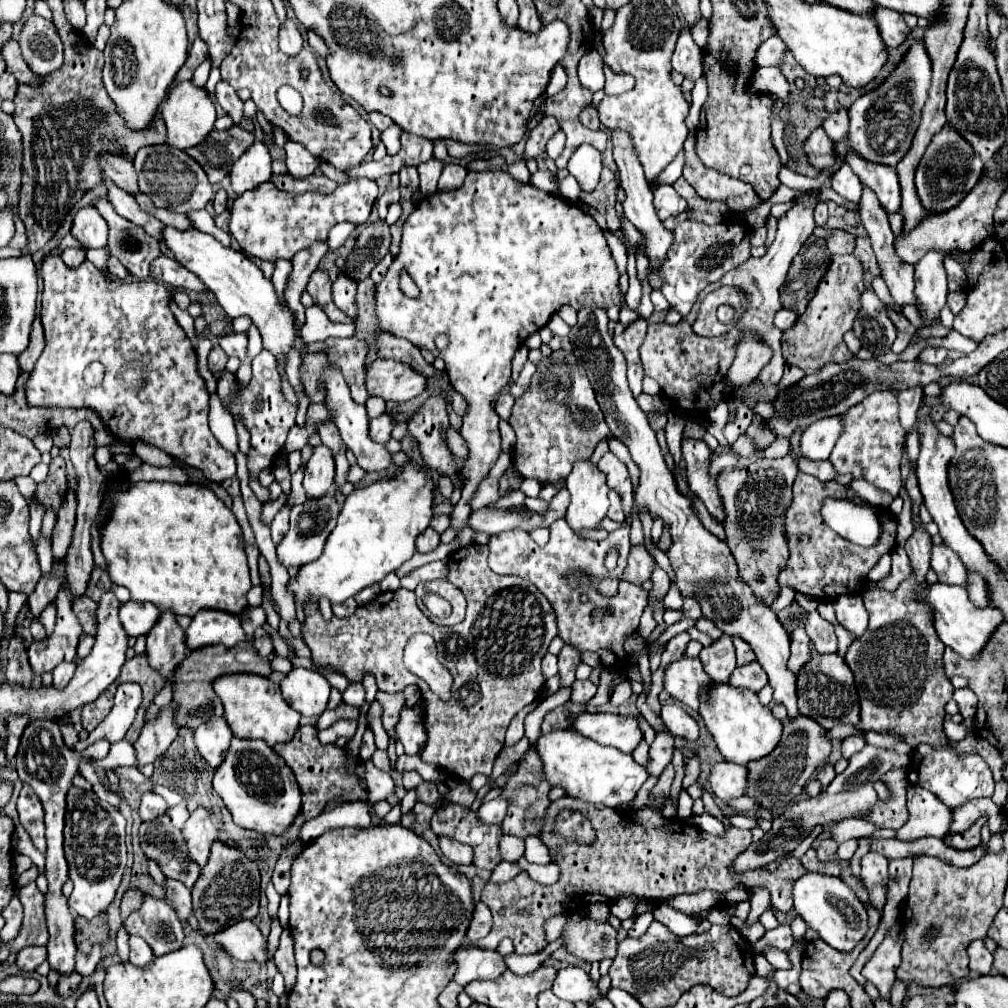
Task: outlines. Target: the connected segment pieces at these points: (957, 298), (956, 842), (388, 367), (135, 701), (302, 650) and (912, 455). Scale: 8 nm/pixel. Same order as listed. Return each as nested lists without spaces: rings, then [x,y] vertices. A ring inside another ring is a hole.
[[[964,291],[949,292],[946,301],[948,307],[954,315],[958,314],[964,304],[966,304],[966,294]]]
[[[980,818],[976,824],[972,824],[966,832],[960,832],[960,834],[946,834],[942,840],[948,844],[948,846],[954,846],[954,848],[974,848],[976,844],[980,844],[980,828],[986,820]]]
[[[374,360],[366,364],[368,396],[380,396],[386,402],[406,402],[426,390],[426,378],[406,364],[394,360]]]
[[[134,682],[120,684],[114,696],[114,708],[104,722],[100,722],[95,730],[89,733],[86,740],[74,744],[74,750],[84,750],[98,740],[108,740],[110,744],[122,740],[134,722],[136,710],[142,702],[142,690]]]
[[[280,617],[281,633],[280,635],[286,639],[292,646],[293,651],[298,657],[311,658],[311,652],[303,641],[298,641],[288,630],[287,623]]]
[[[912,430],[912,432],[908,434],[906,450],[908,450],[908,458],[910,458],[910,462],[916,462],[918,452],[920,452],[920,436],[918,436],[918,432],[916,432],[916,430]]]

